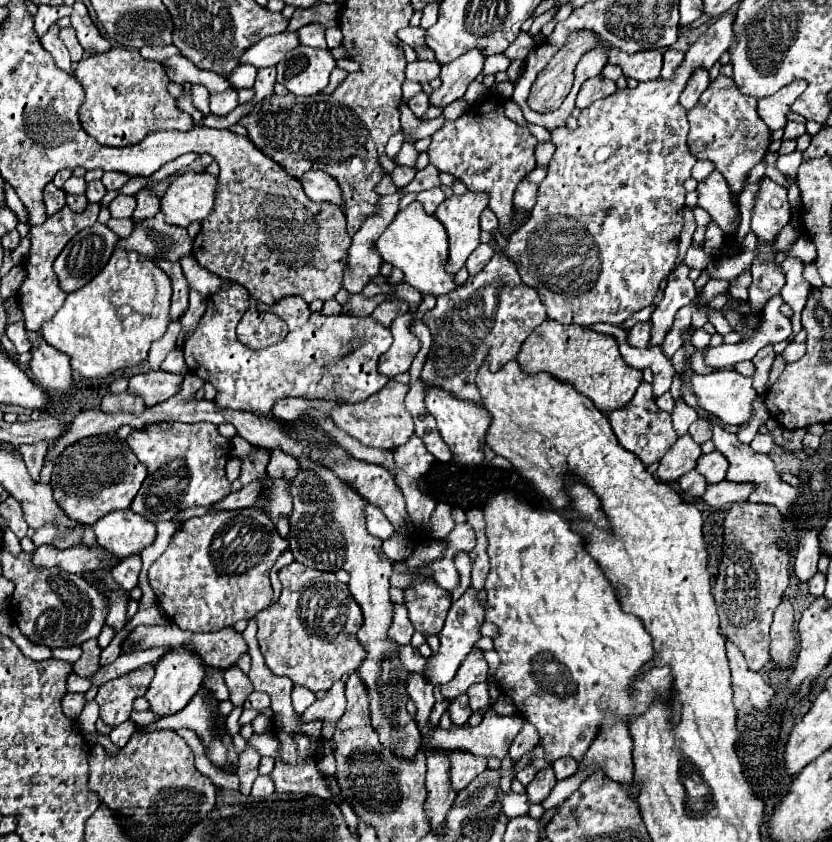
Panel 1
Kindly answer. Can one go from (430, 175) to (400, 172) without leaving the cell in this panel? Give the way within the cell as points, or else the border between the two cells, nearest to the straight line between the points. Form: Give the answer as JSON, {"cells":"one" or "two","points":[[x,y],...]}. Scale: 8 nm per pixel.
{"cells":"two","points":[[399,189],[404,188],[405,186],[407,186],[407,184],[410,184],[413,181],[413,178],[415,178],[417,170]]}

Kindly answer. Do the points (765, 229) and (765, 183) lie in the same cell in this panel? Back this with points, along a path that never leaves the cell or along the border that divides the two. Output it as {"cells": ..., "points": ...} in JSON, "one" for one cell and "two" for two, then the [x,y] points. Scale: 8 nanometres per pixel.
{"cells":"one","points":[[767,205]]}

